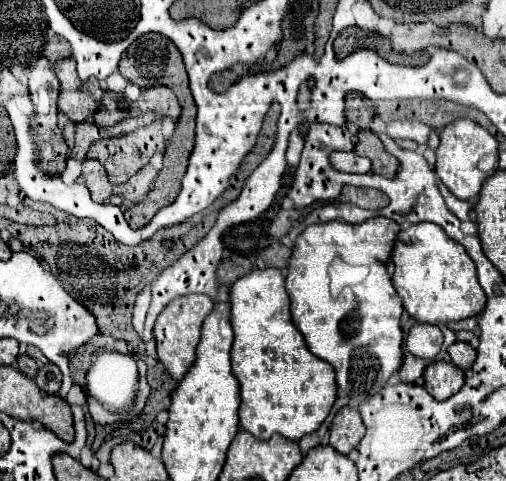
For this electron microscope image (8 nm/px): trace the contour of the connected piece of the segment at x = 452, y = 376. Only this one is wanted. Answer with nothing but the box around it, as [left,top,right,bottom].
[423,362,465,400]

